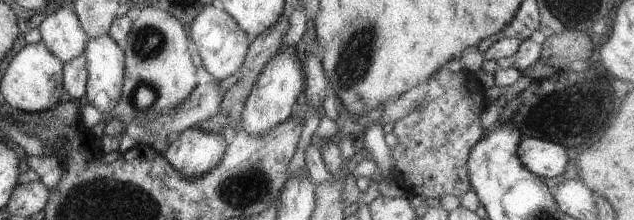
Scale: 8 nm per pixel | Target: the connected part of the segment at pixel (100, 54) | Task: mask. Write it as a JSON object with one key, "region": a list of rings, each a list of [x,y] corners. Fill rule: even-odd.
{"region":[[[106,34],[89,38],[83,52],[87,60],[86,100],[104,116],[121,99],[125,71],[123,48]]]}

